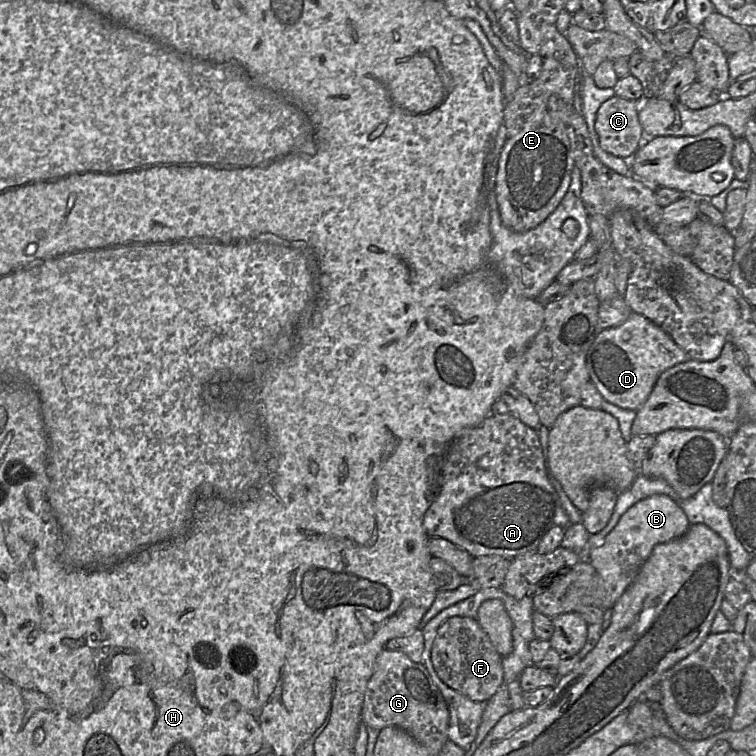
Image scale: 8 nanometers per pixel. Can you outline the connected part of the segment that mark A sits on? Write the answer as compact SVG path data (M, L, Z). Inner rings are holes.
M510 412L489 415L478 426L465 429L451 442L443 462L439 493L424 515L424 529L430 537L444 538L465 549L473 558L501 556L513 559L534 552L553 527L567 528L570 520L549 479L547 461L535 429Z

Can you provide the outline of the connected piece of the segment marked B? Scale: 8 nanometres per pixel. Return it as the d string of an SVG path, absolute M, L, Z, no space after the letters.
M666 494L648 497L627 510L605 542L587 555L587 560L597 571L604 586L603 610L612 609L657 544L682 537L690 525L679 500Z

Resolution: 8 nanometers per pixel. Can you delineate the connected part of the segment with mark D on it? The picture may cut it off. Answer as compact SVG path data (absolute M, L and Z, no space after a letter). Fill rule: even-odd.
M632 312L622 325L599 332L587 354L587 367L590 380L605 400L623 409L638 411L662 373L689 359L663 329Z

